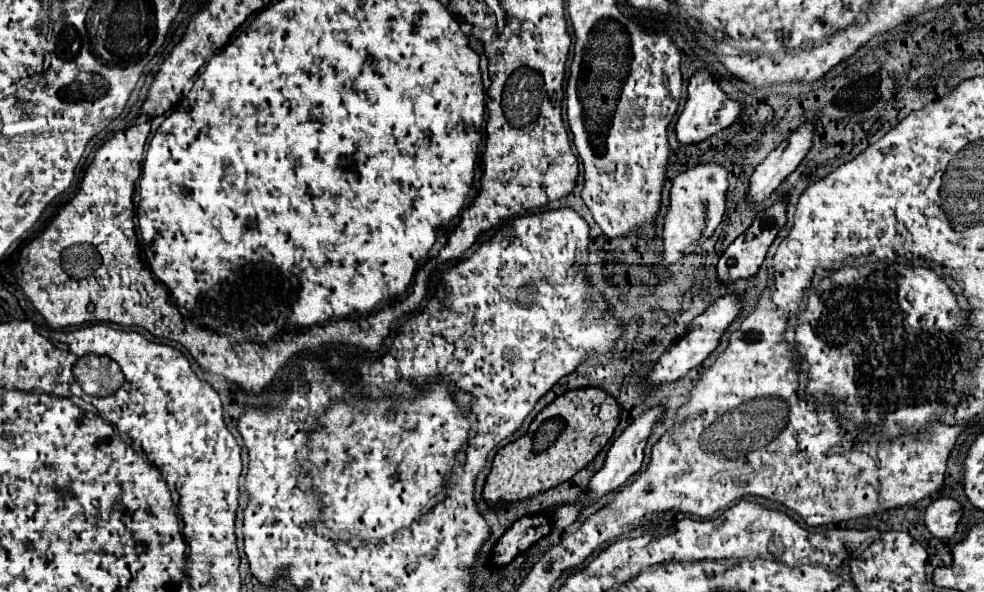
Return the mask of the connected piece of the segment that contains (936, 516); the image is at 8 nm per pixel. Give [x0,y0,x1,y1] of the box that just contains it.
[925,497,963,539]

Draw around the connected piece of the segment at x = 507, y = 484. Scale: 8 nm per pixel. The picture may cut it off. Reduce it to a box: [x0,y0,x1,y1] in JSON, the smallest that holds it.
[483,389,619,507]

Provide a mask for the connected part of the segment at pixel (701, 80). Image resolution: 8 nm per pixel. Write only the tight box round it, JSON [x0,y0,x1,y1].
[675,71,741,145]

